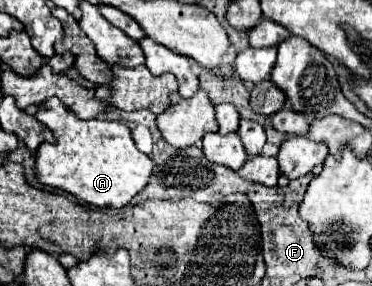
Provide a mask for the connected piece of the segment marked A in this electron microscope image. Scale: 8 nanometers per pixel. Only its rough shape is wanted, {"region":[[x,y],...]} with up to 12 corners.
{"region":[[57,98],[37,178],[123,208],[153,174],[129,126],[83,120]]}

